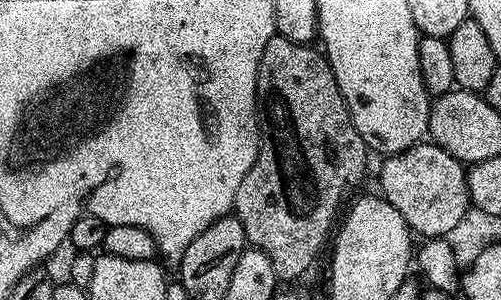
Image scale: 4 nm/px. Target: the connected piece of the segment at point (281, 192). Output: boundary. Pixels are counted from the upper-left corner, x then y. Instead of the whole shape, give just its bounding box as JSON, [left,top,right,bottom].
[233,35,367,283]

